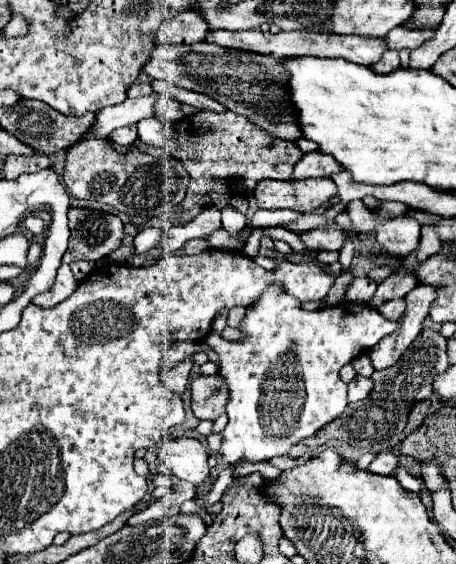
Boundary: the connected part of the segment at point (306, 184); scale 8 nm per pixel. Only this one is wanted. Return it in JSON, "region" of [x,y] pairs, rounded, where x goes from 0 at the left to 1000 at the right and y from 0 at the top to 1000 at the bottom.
{"region":[[[717,317],[669,321],[568,321],[555,335],[555,353],[568,371],[643,371],[656,378],[686,378],[739,346],[739,328]]]}

